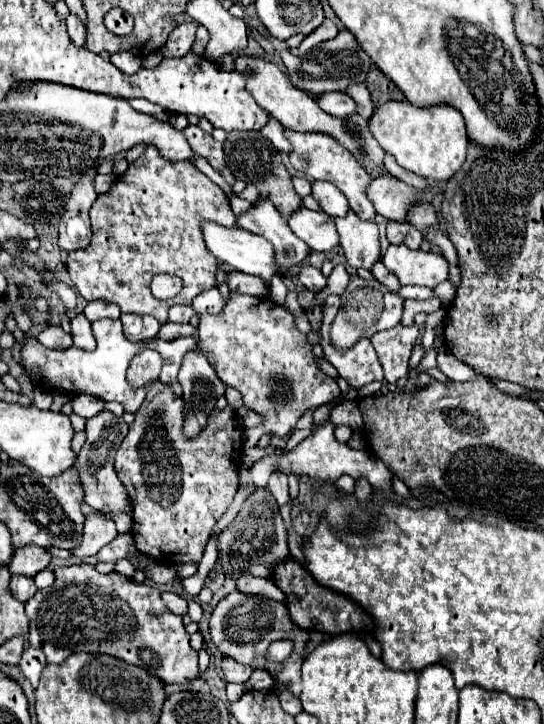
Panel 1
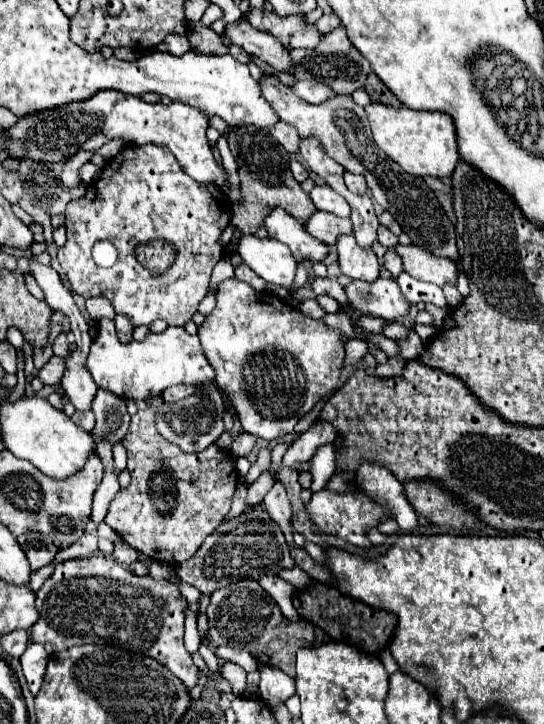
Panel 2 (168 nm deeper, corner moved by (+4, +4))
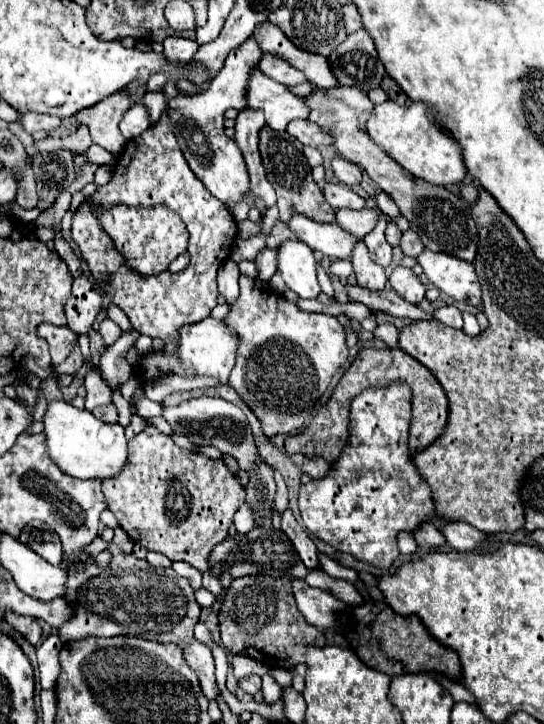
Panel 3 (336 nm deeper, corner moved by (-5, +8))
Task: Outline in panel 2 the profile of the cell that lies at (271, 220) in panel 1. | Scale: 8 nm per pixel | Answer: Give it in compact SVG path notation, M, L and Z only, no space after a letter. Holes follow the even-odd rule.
M276 207L268 217L266 217L266 229L268 229L268 235L272 239L278 239L282 243L286 243L294 255L294 259L300 263L304 259L310 259L310 261L322 261L328 253L330 253L330 247L324 245L322 241L314 239L306 229L304 229L304 223L292 219L284 209Z

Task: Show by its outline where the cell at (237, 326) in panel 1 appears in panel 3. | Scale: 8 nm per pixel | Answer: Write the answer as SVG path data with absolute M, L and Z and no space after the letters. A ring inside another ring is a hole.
M241 275L239 285L241 285L241 295L235 303L231 303L229 315L223 319L229 331L237 335L239 339L237 363L231 371L229 385L239 393L239 397L247 403L247 407L257 415L257 419L261 421L263 433L267 437L303 429L313 413L315 403L329 387L333 375L348 360L347 333L343 325L337 321L337 317L325 315L325 313L303 311L297 305L289 303L283 295L271 289L269 291L257 289L251 277Z

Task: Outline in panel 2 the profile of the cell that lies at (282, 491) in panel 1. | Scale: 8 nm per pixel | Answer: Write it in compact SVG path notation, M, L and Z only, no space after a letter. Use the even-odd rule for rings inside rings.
M276 481L276 485L268 491L268 495L264 497L264 507L268 511L268 515L272 517L272 521L276 521L288 541L290 547L294 547L294 531L292 531L292 507L288 501L288 495L282 487L280 481Z

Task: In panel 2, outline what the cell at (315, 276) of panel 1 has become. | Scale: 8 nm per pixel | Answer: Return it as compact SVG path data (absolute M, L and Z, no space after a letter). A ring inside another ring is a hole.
M316 277L312 281L312 289L314 289L316 295L330 295L330 297L334 297L340 303L340 307L348 305L346 291L344 291L344 287L338 281L332 281L328 277Z

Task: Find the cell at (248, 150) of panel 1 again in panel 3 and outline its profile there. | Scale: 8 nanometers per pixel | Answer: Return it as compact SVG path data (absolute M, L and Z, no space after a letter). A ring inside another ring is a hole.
M265 125L259 131L259 151L261 151L267 181L277 191L277 207L279 207L279 215L281 215L283 223L287 223L293 213L301 213L313 221L333 223L335 211L325 201L319 185L313 181L311 167L305 161L303 145L299 141L293 141L293 137L289 137L289 133L279 133L279 131L269 129L269 125Z

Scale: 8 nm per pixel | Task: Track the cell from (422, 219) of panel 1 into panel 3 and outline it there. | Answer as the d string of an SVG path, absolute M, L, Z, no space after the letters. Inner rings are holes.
M333 87L317 89L303 97L309 107L309 121L317 123L325 133L333 137L337 153L359 165L375 181L375 185L387 193L399 207L401 215L411 223L411 229L421 237L423 245L431 251L455 255L465 261L473 261L477 253L477 227L471 219L471 207L455 193L441 185L427 183L409 171L405 171L393 157L389 157L367 133L367 119L373 111L373 103L367 93L357 87Z

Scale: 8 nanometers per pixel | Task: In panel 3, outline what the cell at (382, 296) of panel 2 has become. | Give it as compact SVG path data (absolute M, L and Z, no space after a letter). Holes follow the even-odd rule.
M397 267L393 271L393 275L389 277L389 283L391 283L391 289L395 293L399 293L405 301L413 303L413 305L419 305L425 297L425 287L421 285L421 281L413 275L411 269L405 269L405 267Z

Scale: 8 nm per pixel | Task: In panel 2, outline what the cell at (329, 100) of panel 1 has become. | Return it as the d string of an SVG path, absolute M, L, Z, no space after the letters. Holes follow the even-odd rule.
M304 79L304 81L298 81L298 83L290 85L290 87L292 87L292 91L294 91L298 97L302 97L302 99L308 101L308 103L322 103L322 101L334 97L334 93L332 93L326 85L320 85L318 81L308 81L308 79Z

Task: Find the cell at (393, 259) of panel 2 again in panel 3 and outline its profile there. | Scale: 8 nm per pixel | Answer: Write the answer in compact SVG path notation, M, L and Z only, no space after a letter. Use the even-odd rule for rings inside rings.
M411 229L403 233L399 247L401 247L403 255L407 255L407 257L419 257L419 253L425 249L425 245L423 245L421 239L417 237L417 233L413 233Z

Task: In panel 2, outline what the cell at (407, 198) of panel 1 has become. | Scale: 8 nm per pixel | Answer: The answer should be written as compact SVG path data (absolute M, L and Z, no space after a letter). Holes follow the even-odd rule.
M344 173L344 183L352 193L366 193L366 181L362 175L354 175L354 173Z

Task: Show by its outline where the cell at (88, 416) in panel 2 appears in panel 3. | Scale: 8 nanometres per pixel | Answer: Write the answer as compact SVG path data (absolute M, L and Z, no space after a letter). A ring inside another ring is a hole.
M95 407L93 415L105 423L117 423L117 409L115 407Z

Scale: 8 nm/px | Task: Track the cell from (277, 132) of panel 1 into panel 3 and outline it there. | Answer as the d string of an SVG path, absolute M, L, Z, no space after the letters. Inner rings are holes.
M295 119L287 125L287 133L293 135L297 141L301 141L303 145L311 145L311 147L319 147L319 145L331 145L331 137L321 131L317 125L313 125L307 119Z

